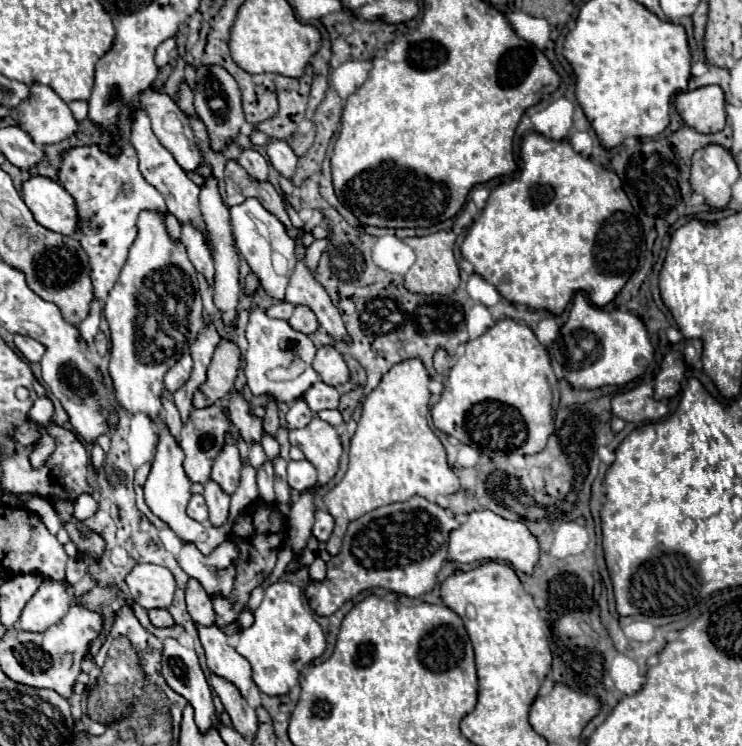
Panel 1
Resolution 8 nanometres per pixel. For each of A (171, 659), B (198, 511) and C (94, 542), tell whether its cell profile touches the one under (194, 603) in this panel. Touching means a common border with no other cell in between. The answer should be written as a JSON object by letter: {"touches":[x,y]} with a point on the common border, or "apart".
{"A":"apart","B":"apart","C":"apart"}

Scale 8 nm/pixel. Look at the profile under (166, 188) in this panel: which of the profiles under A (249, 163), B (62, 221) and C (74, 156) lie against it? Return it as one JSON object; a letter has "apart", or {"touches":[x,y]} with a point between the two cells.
{"A":"apart","B":"apart","C":{"touches":[147,180]}}

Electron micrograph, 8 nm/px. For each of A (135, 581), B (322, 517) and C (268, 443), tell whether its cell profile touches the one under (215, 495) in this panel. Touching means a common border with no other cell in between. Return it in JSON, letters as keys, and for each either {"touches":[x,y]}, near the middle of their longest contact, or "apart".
{"A":"apart","B":"apart","C":"apart"}

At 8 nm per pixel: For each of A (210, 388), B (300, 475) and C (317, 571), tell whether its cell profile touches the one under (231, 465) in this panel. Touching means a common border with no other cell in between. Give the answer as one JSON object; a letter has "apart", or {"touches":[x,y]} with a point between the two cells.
{"A":"apart","B":"apart","C":"apart"}

